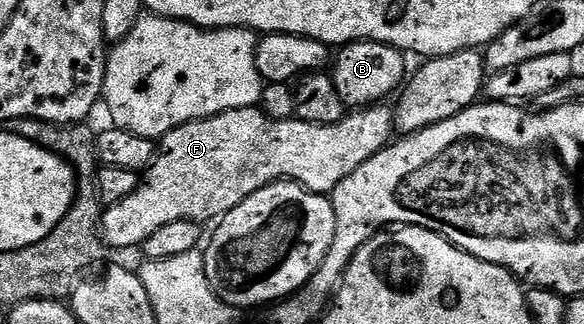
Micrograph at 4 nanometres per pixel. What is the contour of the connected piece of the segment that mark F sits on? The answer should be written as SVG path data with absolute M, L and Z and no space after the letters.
M383 103L350 111L343 121L331 125L313 125L297 119L274 121L258 107L233 109L202 121L184 123L161 138L154 164L145 170L144 180L138 189L103 212L100 236L109 248L111 245L114 249L137 250L155 231L160 231L160 227L168 227L168 223L217 222L225 213L232 211L232 207L244 203L244 199L257 189L283 179L296 181L312 193L329 195L341 181L352 175L352 171L356 171L356 167L360 167L360 163L368 163L372 155L391 144L390 133L395 132L394 114L388 106Z

